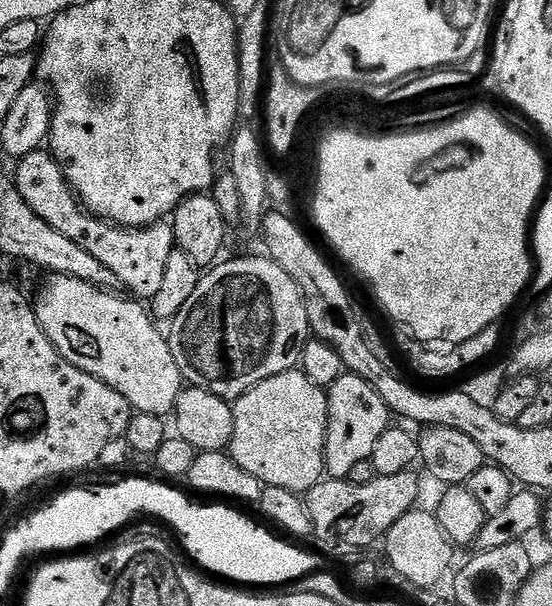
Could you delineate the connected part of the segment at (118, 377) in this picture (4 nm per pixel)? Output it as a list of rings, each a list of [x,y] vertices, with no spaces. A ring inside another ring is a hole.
[[[60,273],[46,279],[48,281],[44,283],[39,298],[34,298],[33,308],[39,325],[60,355],[69,359],[69,363],[73,363],[73,367],[82,373],[93,375],[93,379],[101,379],[101,383],[113,387],[126,399],[132,410],[162,418],[174,414],[175,404],[185,388],[185,382],[173,359],[171,344],[164,332],[162,335],[153,325],[155,321],[148,306],[127,295],[114,297],[114,292],[104,291],[97,285],[85,283],[83,279],[73,279]]]

